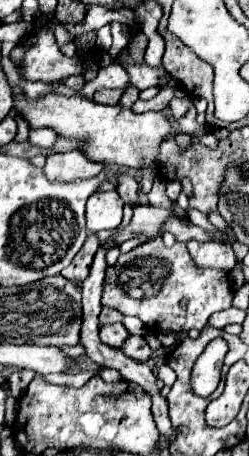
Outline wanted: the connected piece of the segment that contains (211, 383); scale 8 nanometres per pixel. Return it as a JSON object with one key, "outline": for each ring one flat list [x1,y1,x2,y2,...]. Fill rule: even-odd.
{"outline":[[214,340,204,348,202,356,194,362,190,386,198,396,210,396,216,390,226,352,228,352,228,344,224,340,220,342]]}

